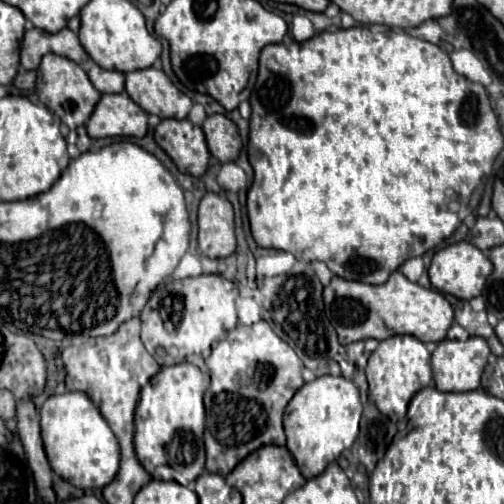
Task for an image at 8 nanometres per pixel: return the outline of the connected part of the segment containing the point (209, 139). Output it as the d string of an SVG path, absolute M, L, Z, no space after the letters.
M210 115L204 125L202 131L206 135L206 143L210 153L220 161L220 163L228 163L228 161L236 161L242 149L242 139L238 133L238 127L226 117L226 115Z

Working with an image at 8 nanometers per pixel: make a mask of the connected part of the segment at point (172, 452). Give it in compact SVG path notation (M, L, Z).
M192 363L162 367L142 389L134 415L135 453L152 479L190 485L204 471L204 391L210 375Z

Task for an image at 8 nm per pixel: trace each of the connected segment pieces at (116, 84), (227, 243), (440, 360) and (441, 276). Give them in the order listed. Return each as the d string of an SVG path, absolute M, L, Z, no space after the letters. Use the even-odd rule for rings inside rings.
M92 65L92 69L88 71L88 77L100 93L122 93L124 91L126 75L120 71L106 71L100 65Z
M206 193L202 197L198 227L198 247L204 257L222 259L236 251L234 209L226 197L218 193Z
M470 337L466 341L458 341L458 339L440 341L436 351L432 353L432 373L434 373L436 387L440 391L474 391L474 389L478 389L488 355L490 355L490 347L480 337Z
M460 241L454 245L448 245L446 249L438 251L432 259L430 265L430 283L440 291L440 293L448 293L454 295L458 299L472 299L478 297L484 289L484 283L488 279L488 275L492 273L492 263L490 259L472 243L468 241Z

